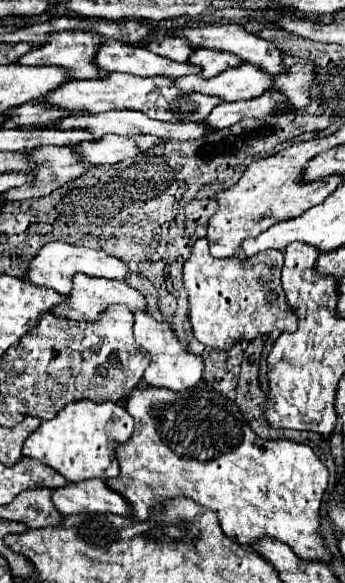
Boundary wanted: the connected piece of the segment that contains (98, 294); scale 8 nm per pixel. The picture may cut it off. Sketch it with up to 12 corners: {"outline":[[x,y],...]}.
{"outline":[[76,274],[52,312],[92,322],[110,304],[146,310],[126,282]]}

